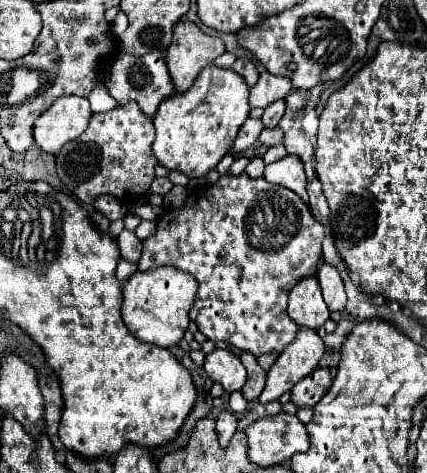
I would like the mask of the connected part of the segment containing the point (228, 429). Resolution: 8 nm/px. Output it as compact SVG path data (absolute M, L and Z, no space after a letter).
M224 410L218 416L218 420L216 420L216 434L218 434L218 440L220 440L222 446L226 446L230 442L230 438L234 436L236 424L238 424L238 418L232 412L228 412L228 410Z

